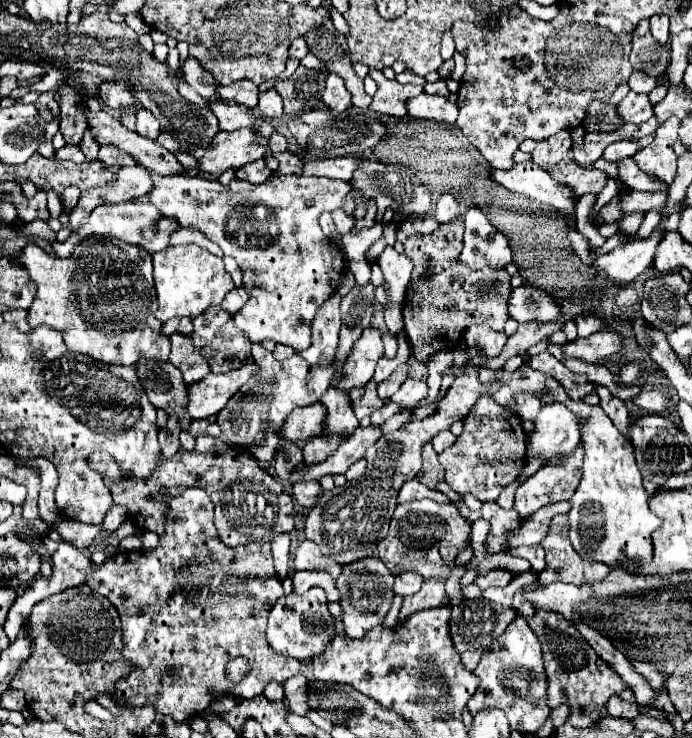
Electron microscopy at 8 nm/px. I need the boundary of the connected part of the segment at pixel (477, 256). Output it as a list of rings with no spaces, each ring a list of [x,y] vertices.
[[[471,207],[465,213],[463,243],[459,261],[469,269],[503,269],[511,263],[511,247],[505,235],[497,231],[477,207]]]

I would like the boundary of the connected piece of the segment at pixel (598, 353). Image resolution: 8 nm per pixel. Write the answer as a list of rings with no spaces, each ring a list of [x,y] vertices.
[[[609,329],[563,345],[567,357],[579,357],[585,363],[597,363],[599,359],[607,359],[609,355],[621,351],[621,347],[623,347],[623,337],[617,331]]]

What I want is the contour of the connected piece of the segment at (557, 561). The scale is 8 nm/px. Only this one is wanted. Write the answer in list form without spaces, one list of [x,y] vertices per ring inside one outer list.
[[[559,515],[553,519],[549,535],[543,539],[543,549],[547,553],[547,565],[539,575],[543,585],[553,581],[581,585],[581,581],[601,581],[609,575],[611,567],[585,561],[577,551],[573,551],[569,541],[569,517]]]

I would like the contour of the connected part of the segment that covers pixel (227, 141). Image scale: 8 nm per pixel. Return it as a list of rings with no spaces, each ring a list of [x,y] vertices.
[[[253,129],[237,131],[219,131],[203,151],[203,157],[197,159],[199,169],[209,177],[219,177],[227,169],[241,169],[253,159],[265,155],[265,147],[255,137]]]

